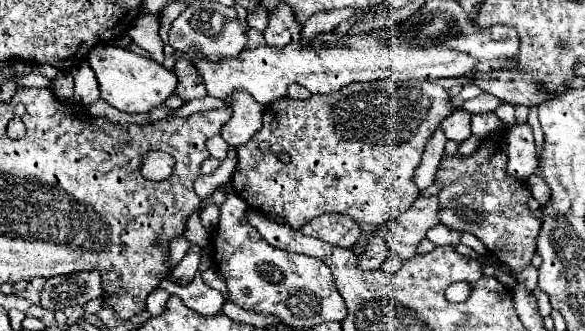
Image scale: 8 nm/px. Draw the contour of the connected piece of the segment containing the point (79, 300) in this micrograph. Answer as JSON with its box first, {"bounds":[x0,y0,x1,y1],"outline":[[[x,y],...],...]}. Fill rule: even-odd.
{"bounds":[39,272,103,312],"outline":[[[95,272],[65,274],[47,278],[45,288],[41,290],[39,304],[45,310],[57,312],[69,306],[85,306],[89,300],[99,298],[99,294],[103,294],[99,274]]]}

